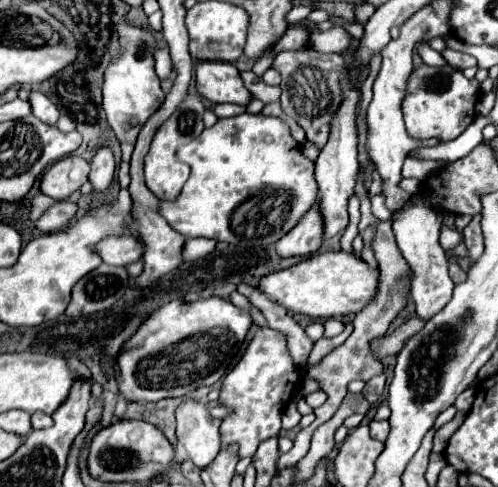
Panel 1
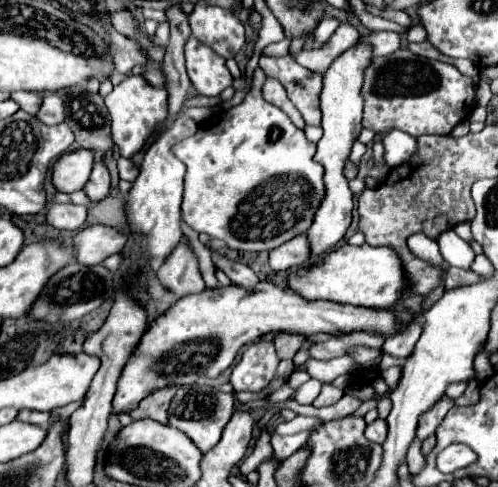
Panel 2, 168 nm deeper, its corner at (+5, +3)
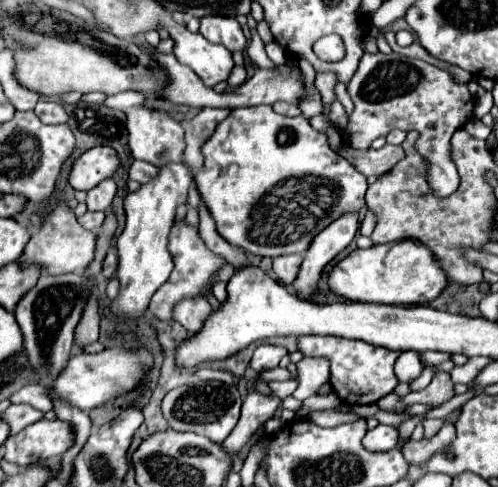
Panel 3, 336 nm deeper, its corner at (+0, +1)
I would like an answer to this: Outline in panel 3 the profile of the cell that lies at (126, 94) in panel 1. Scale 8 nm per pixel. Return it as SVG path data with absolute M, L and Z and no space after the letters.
M126 90L120 94L114 94L106 98L104 104L114 110L122 110L128 120L128 148L132 158L150 162L154 166L160 166L164 162L180 162L182 150L184 150L184 130L176 118L172 118L170 112L164 110L152 110L144 106L146 96L138 90Z

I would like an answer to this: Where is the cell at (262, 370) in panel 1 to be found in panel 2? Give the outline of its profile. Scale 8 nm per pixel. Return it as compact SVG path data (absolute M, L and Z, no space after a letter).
M253 342L245 352L241 362L233 368L231 384L235 392L259 392L263 390L275 376L279 358L275 354L273 342Z

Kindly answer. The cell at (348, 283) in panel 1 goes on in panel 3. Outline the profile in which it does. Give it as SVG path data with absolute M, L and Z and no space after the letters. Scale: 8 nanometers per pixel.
M402 240L402 242L372 246L368 250L356 248L354 252L350 252L344 260L340 260L330 270L328 286L330 286L332 294L342 296L350 302L378 302L378 304L410 306L410 304L432 302L448 286L448 280L444 278L444 272L440 270L440 266L436 266L436 260L432 258L432 252L424 244L420 244L416 240Z

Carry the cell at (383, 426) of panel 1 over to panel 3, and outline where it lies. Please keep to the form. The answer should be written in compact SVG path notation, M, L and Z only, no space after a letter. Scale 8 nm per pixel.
M378 424L364 436L364 446L368 450L392 450L396 442L398 442L398 428L386 424Z

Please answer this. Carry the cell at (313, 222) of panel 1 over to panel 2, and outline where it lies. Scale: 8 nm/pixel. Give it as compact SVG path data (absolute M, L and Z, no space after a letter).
M299 234L287 244L269 252L269 266L273 272L287 272L289 268L301 266L307 260L309 260L309 244L305 234Z

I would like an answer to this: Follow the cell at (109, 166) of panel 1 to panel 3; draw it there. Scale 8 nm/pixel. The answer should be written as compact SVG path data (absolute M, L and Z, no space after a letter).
M106 178L102 180L98 186L94 186L92 190L88 190L88 196L86 196L86 204L88 204L88 210L94 212L94 210L108 210L110 204L112 204L112 198L116 194L116 184L112 178Z

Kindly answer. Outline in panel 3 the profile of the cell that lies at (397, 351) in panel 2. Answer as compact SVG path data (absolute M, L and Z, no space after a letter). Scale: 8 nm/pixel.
M414 350L402 352L402 354L398 356L398 360L396 360L394 370L396 370L396 376L398 376L400 382L406 382L406 384L408 384L410 380L418 378L418 374L422 372L422 364L420 364L418 352L414 352Z

